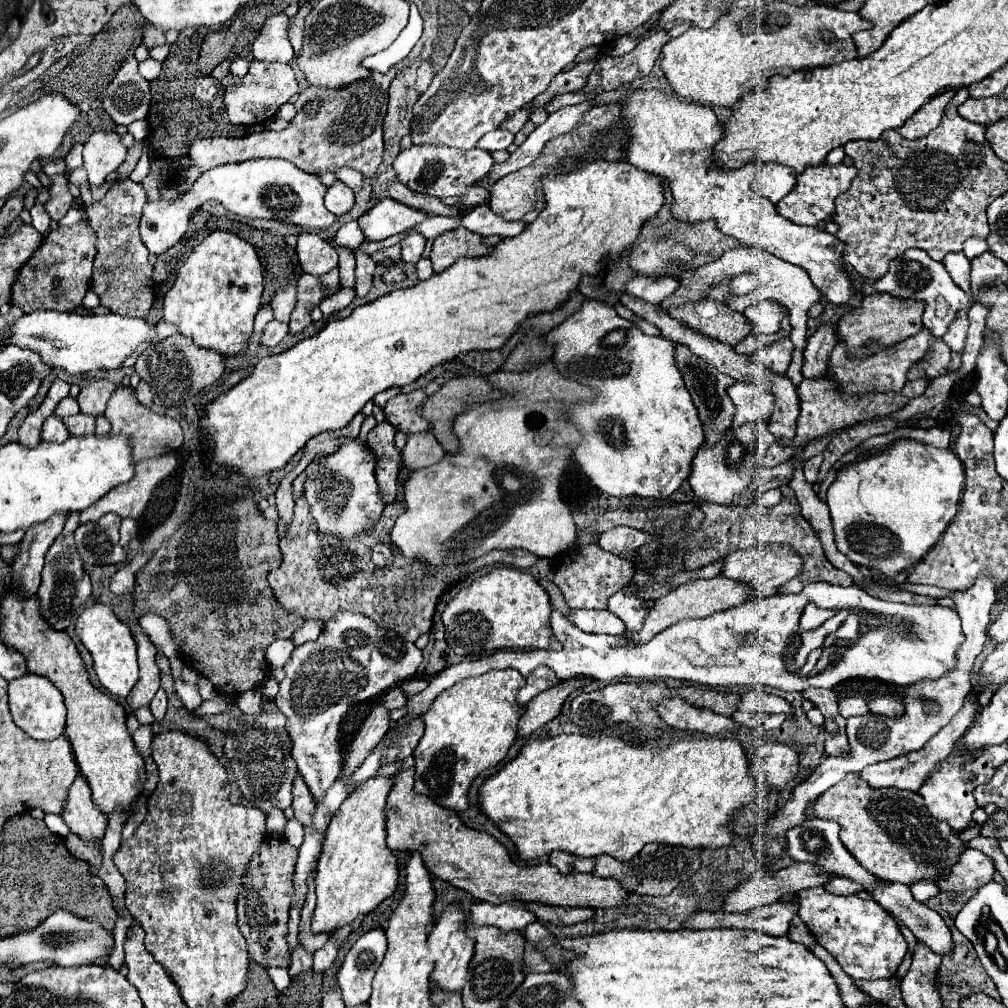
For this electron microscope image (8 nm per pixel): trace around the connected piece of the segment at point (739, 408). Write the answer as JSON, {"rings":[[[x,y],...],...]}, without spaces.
{"rings":[[[736,382],[728,388],[728,396],[734,402],[734,420],[732,430],[766,420],[774,408],[774,396],[766,384],[750,384],[750,382]]]}

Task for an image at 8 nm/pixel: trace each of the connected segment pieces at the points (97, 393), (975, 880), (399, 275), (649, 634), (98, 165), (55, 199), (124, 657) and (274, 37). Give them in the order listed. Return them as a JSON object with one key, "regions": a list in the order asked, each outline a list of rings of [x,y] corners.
{"regions":[[[[92,380],[86,386],[82,386],[82,390],[78,394],[80,412],[102,416],[104,408],[106,408],[106,402],[108,402],[110,394],[114,392],[114,388],[116,386],[110,380]]],[[[966,848],[964,856],[960,856],[960,864],[952,868],[952,876],[944,880],[944,884],[938,884],[940,890],[968,890],[968,888],[980,888],[988,882],[992,882],[996,872],[996,866],[990,856],[984,852],[978,852],[974,848]]],[[[394,264],[394,266],[390,266],[390,268],[386,268],[384,270],[384,274],[382,274],[382,280],[386,282],[386,284],[394,284],[394,282],[402,282],[406,278],[406,272],[398,266],[398,264]]],[[[722,576],[710,578],[710,580],[694,580],[694,582],[686,582],[678,588],[674,588],[672,592],[668,592],[666,596],[658,598],[654,602],[654,606],[650,608],[650,612],[646,614],[646,620],[642,624],[642,628],[638,632],[626,632],[626,640],[632,640],[634,644],[644,644],[650,638],[654,638],[658,632],[662,632],[664,628],[686,620],[686,618],[704,618],[710,616],[714,612],[720,610],[728,610],[734,606],[744,604],[748,598],[748,588],[740,588],[740,584],[732,584],[732,580],[724,580]]],[[[98,130],[94,132],[88,142],[84,144],[84,168],[88,170],[88,182],[90,184],[102,184],[110,172],[114,172],[122,162],[126,160],[126,148],[120,144],[120,138],[116,132]]],[[[56,174],[50,176],[50,200],[46,202],[46,210],[52,220],[60,220],[66,216],[66,212],[72,206],[72,194],[68,190],[68,176],[66,174]]],[[[94,604],[90,608],[86,608],[78,620],[76,620],[76,628],[74,628],[76,636],[80,638],[80,642],[88,648],[88,652],[94,658],[94,670],[98,674],[100,684],[118,698],[126,698],[130,694],[130,690],[134,688],[134,684],[138,682],[138,664],[136,664],[136,644],[132,638],[130,628],[120,622],[110,606],[104,604]]],[[[284,12],[270,16],[262,26],[258,38],[254,40],[252,46],[254,58],[268,62],[290,62],[294,58],[294,48],[290,44],[288,30],[290,18]]]]}

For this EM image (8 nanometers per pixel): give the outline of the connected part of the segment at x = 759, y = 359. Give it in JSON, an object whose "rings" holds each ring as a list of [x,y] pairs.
{"rings":[[[790,340],[774,342],[774,344],[768,344],[768,346],[760,348],[752,356],[752,362],[756,362],[758,366],[764,366],[764,368],[770,368],[772,372],[784,376],[786,370],[788,370],[788,364],[790,364],[792,350],[794,350],[794,346],[792,346]]]}

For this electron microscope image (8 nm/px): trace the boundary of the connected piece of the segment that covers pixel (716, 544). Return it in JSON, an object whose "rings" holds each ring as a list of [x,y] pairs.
{"rings":[[[786,498],[774,506],[774,508],[766,508],[762,504],[752,504],[750,508],[742,508],[742,506],[732,506],[732,508],[724,508],[718,504],[704,504],[704,520],[702,524],[686,534],[686,556],[684,556],[684,570],[696,570],[702,568],[706,564],[712,564],[716,560],[722,560],[724,556],[728,556],[730,552],[736,550],[746,550],[752,546],[770,546],[770,544],[784,544],[790,546],[792,550],[796,550],[796,554],[804,560],[804,572],[792,580],[788,580],[782,588],[780,594],[790,594],[790,592],[802,592],[802,588],[816,580],[824,580],[830,584],[838,584],[838,586],[852,586],[854,580],[852,576],[848,576],[846,572],[838,570],[824,554],[822,542],[818,538],[818,534],[814,532],[814,528],[804,520],[804,516],[800,514],[796,504],[790,504]]]}

